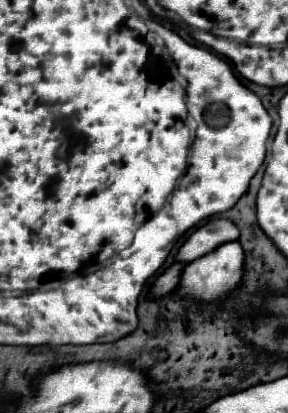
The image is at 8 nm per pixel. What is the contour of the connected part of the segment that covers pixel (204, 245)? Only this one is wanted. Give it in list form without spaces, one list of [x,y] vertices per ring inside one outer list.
[[[213,219],[209,223],[205,223],[203,227],[199,227],[179,249],[175,261],[177,263],[191,263],[211,251],[215,251],[217,247],[221,247],[223,243],[229,241],[237,241],[239,237],[239,229],[225,219]]]

